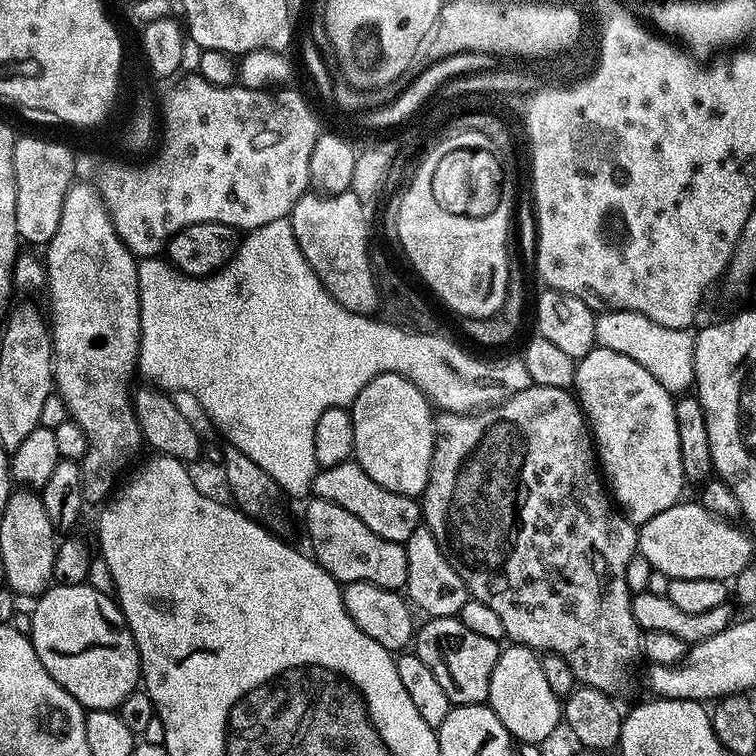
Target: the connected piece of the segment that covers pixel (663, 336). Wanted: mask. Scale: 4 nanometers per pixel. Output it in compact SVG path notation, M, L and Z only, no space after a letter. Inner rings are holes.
M604 310L597 315L594 326L597 345L609 348L618 354L626 354L626 358L634 358L638 366L650 370L662 386L673 394L684 394L693 387L696 375L694 374L694 346L695 335L687 328L667 328L658 326L637 312L613 312Z

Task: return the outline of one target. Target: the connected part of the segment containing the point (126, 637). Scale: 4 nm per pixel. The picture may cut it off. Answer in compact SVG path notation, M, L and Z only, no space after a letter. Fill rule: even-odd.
M53 583L40 593L35 601L36 609L31 609L32 630L30 639L42 666L85 710L116 710L131 692L137 691L141 683L140 655L128 624L120 613L120 606L112 596L94 590L92 585Z

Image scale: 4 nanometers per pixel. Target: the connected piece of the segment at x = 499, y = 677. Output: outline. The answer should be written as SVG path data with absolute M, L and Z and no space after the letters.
M509 643L507 647L500 653L498 662L494 666L494 674L490 674L490 690L486 703L494 710L494 714L498 714L502 726L506 726L513 741L522 744L541 744L555 726L562 722L561 697L556 696L554 690L550 690L550 685L542 674L540 656L533 649L523 648L521 644L514 643Z

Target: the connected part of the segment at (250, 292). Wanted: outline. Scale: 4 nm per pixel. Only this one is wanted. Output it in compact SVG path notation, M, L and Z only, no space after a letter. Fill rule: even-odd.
M285 218L282 220L275 220L274 222L266 222L266 226L258 226L257 228L251 229L247 233L248 236L239 241L236 245L236 252L232 256L232 261L226 266L222 266L218 271L211 272L209 276L187 276L184 272L179 272L176 268L173 268L171 263L164 258L144 258L137 263L136 269L138 270L138 290L140 291L140 354L138 357L138 372L139 375L144 375L149 385L155 386L169 394L177 394L176 392L189 392L198 403L204 407L204 412L209 416L210 419L216 423L217 428L220 430L221 434L228 439L227 443L231 447L242 450L242 454L246 454L246 458L251 458L253 462L258 462L258 466L262 466L262 470L266 470L266 474L270 474L270 478L274 478L274 482L280 488L281 493L287 494L289 492L292 496L304 496L307 497L312 490L312 483L316 477L318 471L318 465L316 459L314 458L314 426L318 422L320 415L326 410L331 408L348 408L356 401L358 394L361 392L365 386L367 386L374 377L383 372L393 372L399 376L405 376L410 382L414 382L414 386L418 386L418 390L422 390L424 395L428 397L429 401L440 412L479 412L485 408L490 408L494 404L500 404L504 400L509 400L514 394L518 394L522 390L532 387L533 382L530 378L530 374L526 370L523 359L519 355L512 356L509 360L479 360L476 356L471 356L464 348L459 348L454 341L448 336L439 336L439 331L433 330L430 332L413 332L408 331L405 328L400 327L399 323L389 322L384 318L379 318L379 320L373 318L371 315L362 312L351 312L346 310L346 306L342 306L329 292L326 290L326 286L318 278L318 274L314 274L314 270L310 266L310 262L306 262L306 258L302 254L302 250L298 246L298 238L294 238L294 230L292 229L291 219Z

